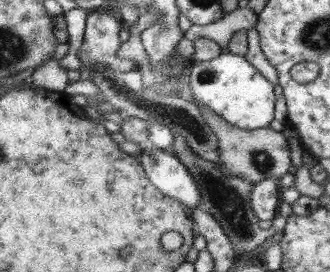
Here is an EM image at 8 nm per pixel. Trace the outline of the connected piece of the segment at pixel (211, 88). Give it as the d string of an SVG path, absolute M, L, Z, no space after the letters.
M222 53L208 61L193 62L187 67L187 74L194 101L204 104L229 124L244 130L254 130L269 127L275 118L278 88L242 56Z

